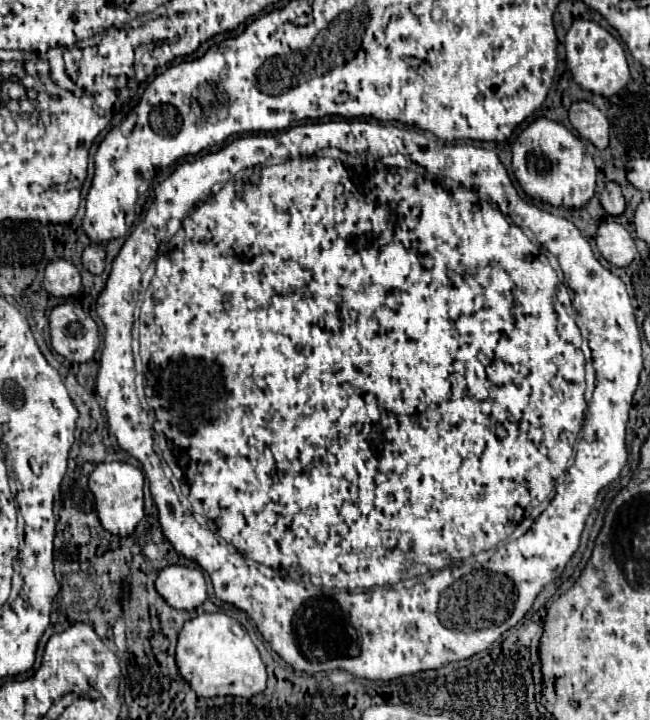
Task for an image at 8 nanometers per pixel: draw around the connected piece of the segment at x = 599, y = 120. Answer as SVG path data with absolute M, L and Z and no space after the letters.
M579 100L569 108L569 122L579 132L581 138L589 140L595 148L603 150L609 144L609 122L603 112L591 102Z

